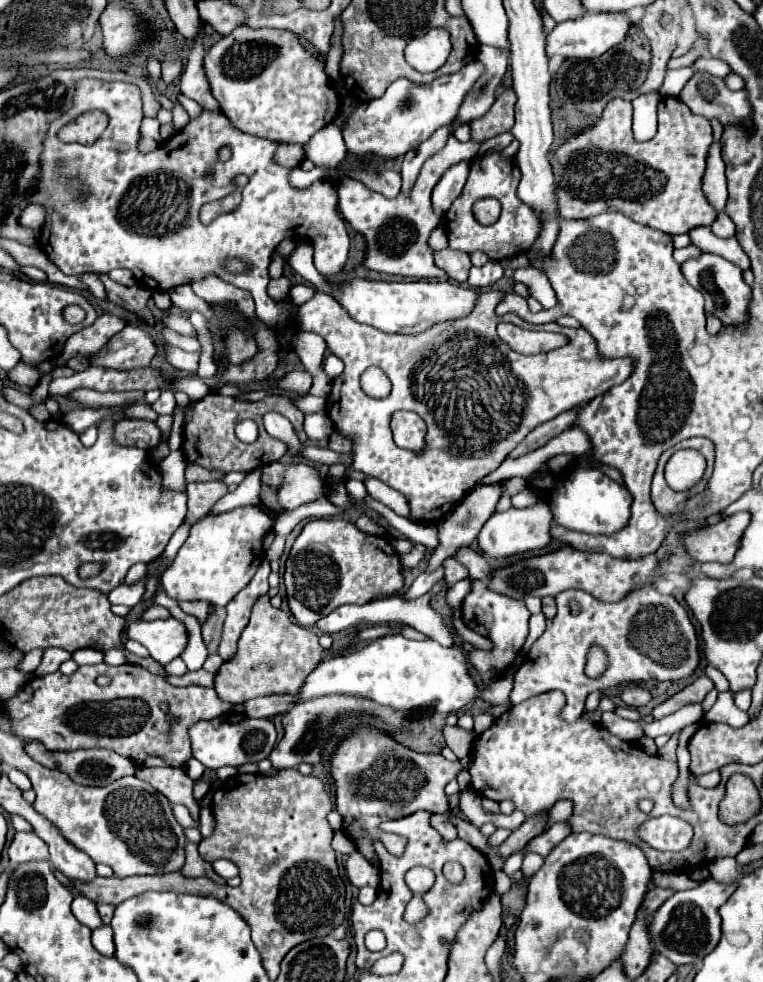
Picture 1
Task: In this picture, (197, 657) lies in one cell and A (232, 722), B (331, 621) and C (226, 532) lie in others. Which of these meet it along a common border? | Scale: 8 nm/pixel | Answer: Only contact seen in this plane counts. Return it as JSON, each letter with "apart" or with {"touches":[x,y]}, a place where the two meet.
{"A":"apart","B":"apart","C":{"touches":[167,595]}}

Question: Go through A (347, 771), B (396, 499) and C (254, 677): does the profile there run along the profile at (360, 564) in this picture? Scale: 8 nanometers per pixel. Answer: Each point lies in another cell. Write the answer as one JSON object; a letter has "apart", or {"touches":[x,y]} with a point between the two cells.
{"A":"apart","B":"apart","C":{"touches":[299,623]}}

